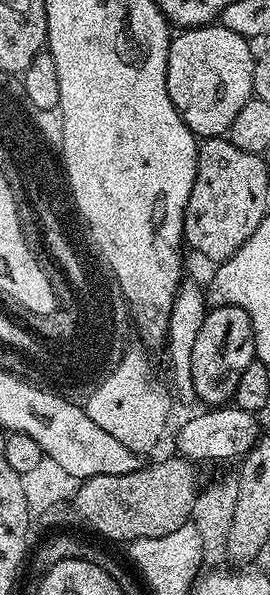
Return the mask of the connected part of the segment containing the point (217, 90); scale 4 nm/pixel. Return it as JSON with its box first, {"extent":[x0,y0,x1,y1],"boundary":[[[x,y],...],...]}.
{"extent":[166,23,254,138],"boundary":[[[213,23],[211,25],[197,25],[195,29],[184,29],[168,42],[168,70],[166,71],[166,87],[170,91],[170,99],[178,111],[180,118],[190,127],[190,131],[197,138],[223,137],[234,123],[234,115],[246,107],[254,94],[254,49],[250,46],[249,38],[230,31],[225,25]]]}

